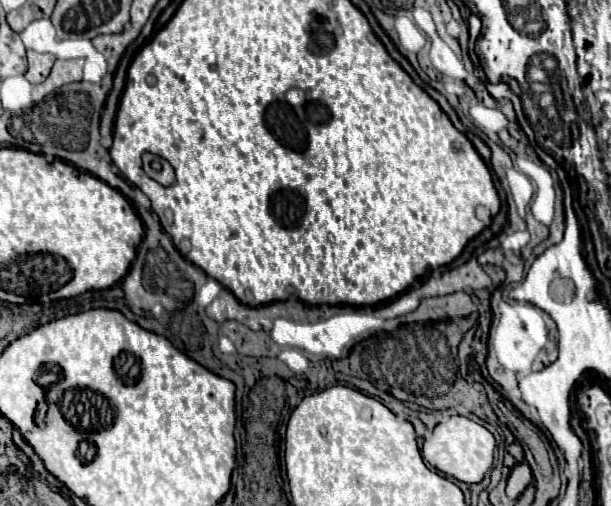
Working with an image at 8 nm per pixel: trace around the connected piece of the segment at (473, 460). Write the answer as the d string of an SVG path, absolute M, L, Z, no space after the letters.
M454 415L454 417L444 419L442 423L438 423L434 427L432 437L426 439L424 445L422 445L422 457L432 467L442 471L444 475L454 477L456 481L480 483L484 479L486 471L492 467L494 447L496 447L496 441L494 441L494 437L488 429L484 429L482 425L470 421L468 417Z

